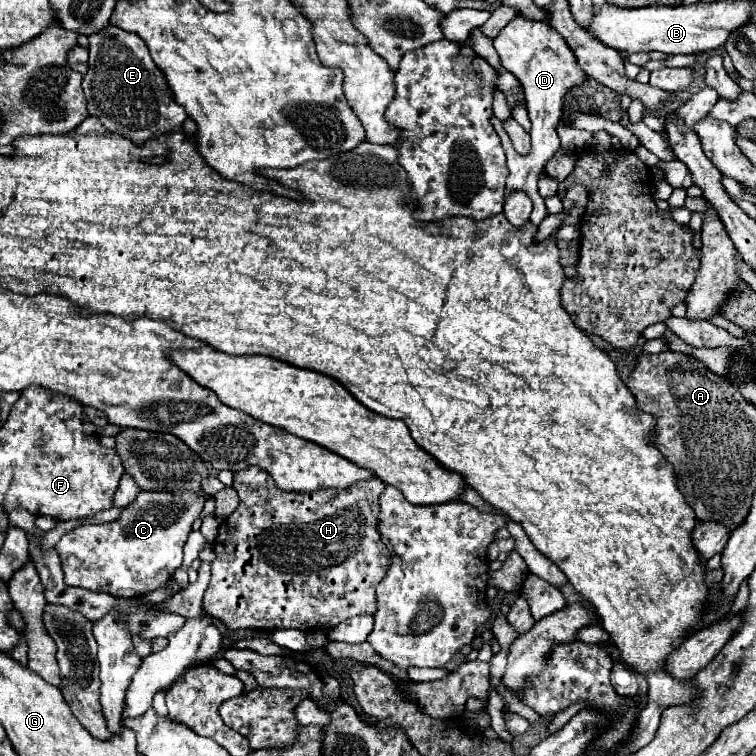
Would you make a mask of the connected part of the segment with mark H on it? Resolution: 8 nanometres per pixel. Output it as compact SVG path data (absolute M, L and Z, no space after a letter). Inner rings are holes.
M246 468L234 474L232 488L240 496L238 508L220 524L214 540L216 558L212 566L212 580L204 594L204 610L220 618L230 630L264 628L264 630L318 630L336 626L358 614L376 614L376 584L384 578L392 562L390 550L380 536L380 496L384 482L372 476L346 490L318 490L318 492L280 492L262 468Z

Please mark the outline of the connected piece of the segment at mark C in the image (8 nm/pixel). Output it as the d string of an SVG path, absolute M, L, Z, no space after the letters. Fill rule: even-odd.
M140 492L116 522L98 526L82 524L66 532L55 546L60 552L64 582L68 586L128 598L156 590L180 566L182 548L202 506L204 500L192 492L184 492L182 496L170 492Z

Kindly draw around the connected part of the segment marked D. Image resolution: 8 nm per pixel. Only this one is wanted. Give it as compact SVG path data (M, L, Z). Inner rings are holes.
M514 16L502 30L500 34L494 38L494 48L502 60L502 66L512 72L520 84L524 86L524 94L526 94L526 104L528 104L528 112L530 112L530 122L532 122L532 150L530 154L520 157L515 152L512 142L504 130L503 123L498 118L491 118L494 130L500 137L502 147L507 158L507 167L509 176L506 179L506 190L524 190L530 200L534 204L544 202L544 198L538 194L538 186L536 186L536 178L538 174L544 170L546 162L554 156L554 152L560 148L560 138L556 134L556 126L560 122L562 116L562 102L566 92L576 86L582 84L586 74L584 70L580 70L576 56L572 54L572 50L568 48L566 40L550 26L544 22L536 22L532 18L526 16ZM494 118L500 124L494 124Z

